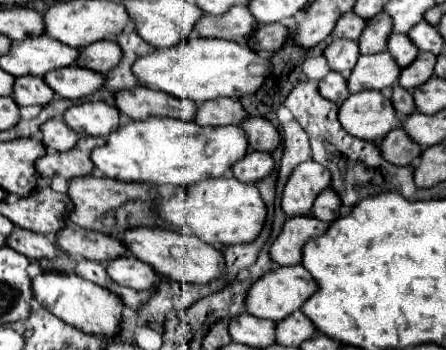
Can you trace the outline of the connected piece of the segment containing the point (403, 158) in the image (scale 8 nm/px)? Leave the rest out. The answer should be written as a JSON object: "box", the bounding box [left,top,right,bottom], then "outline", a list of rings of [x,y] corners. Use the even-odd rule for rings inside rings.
{"box":[379,128,423,166],"outline":[[[395,128],[393,132],[389,132],[379,144],[379,148],[381,154],[385,154],[385,158],[397,166],[409,166],[423,152],[421,146],[415,140],[411,140],[403,128]]]}

